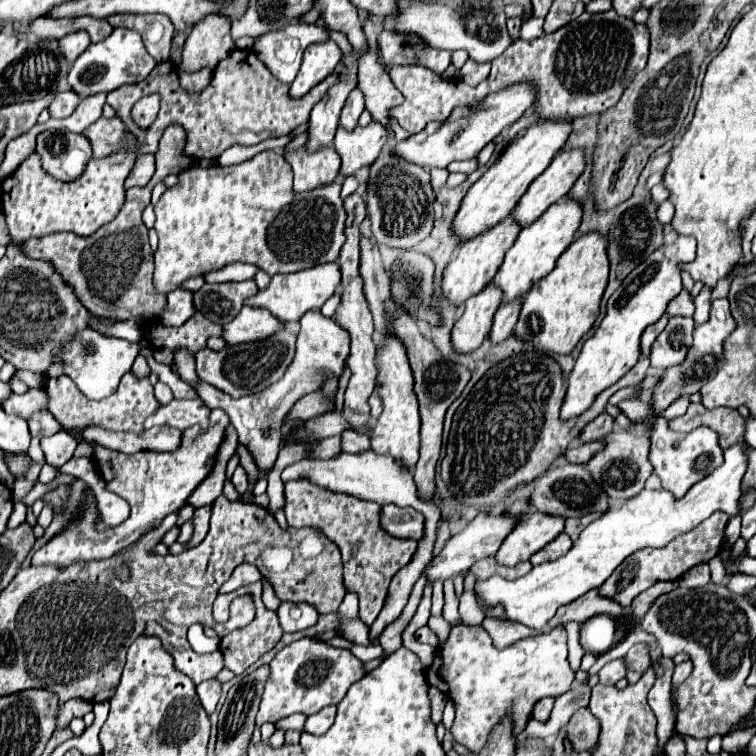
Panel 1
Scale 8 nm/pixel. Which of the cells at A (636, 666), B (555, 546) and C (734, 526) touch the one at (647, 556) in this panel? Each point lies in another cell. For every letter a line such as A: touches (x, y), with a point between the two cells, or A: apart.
A: apart
B: apart
C: touches (724, 530)

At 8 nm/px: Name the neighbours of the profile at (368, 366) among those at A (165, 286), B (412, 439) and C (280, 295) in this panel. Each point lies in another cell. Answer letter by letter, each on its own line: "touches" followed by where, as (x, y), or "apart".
A: touches (345, 221)
B: touches (377, 375)
C: touches (340, 275)

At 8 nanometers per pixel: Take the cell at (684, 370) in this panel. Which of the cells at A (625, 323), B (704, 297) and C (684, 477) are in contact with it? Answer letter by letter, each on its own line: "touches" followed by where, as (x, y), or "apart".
A: apart
B: touches (709, 315)
C: touches (652, 409)

